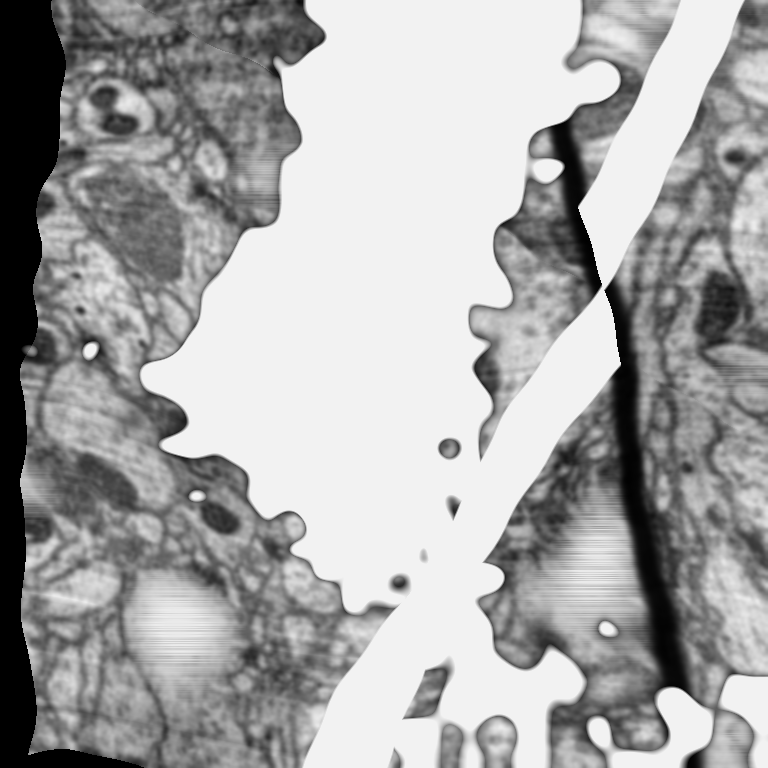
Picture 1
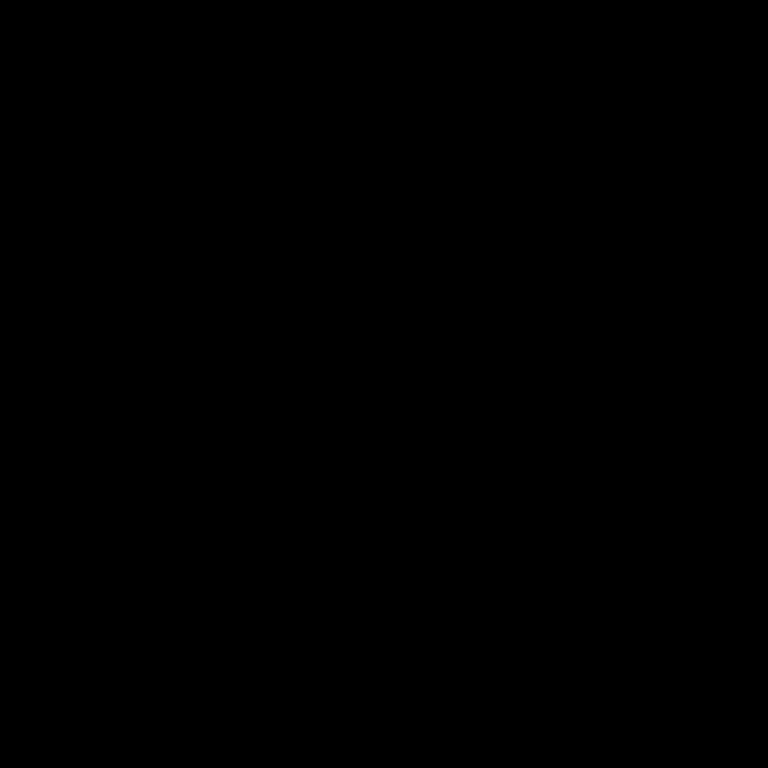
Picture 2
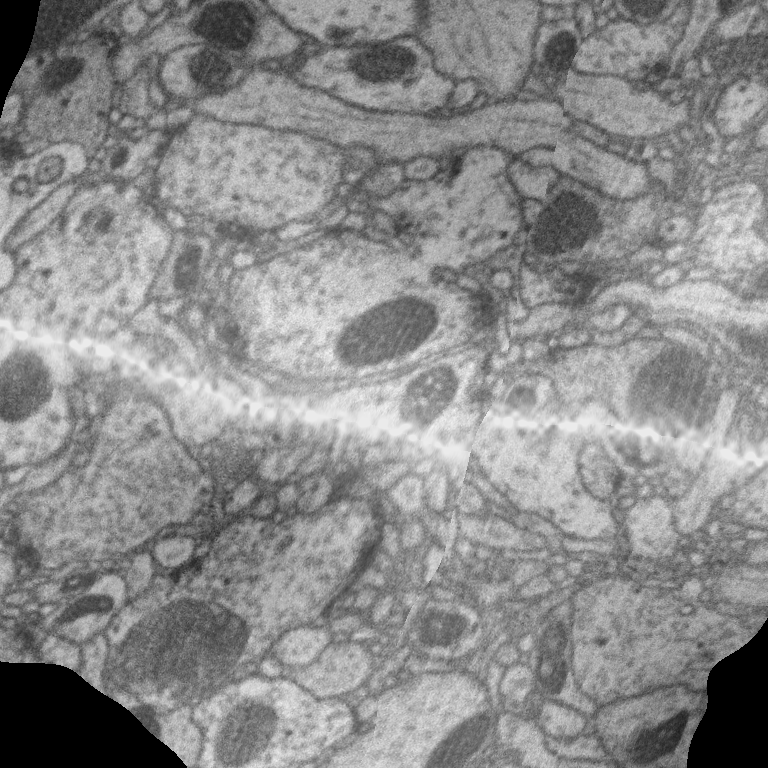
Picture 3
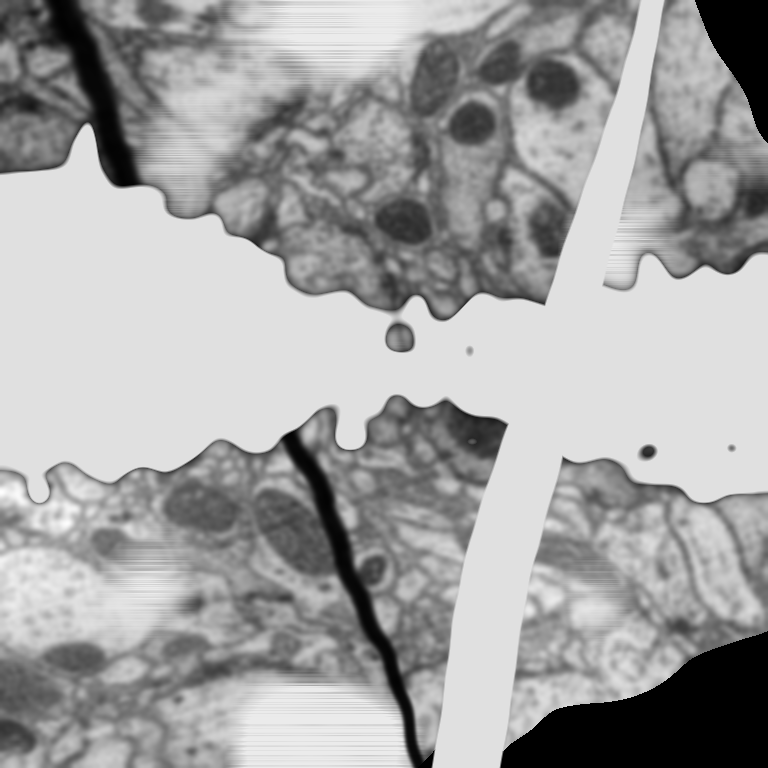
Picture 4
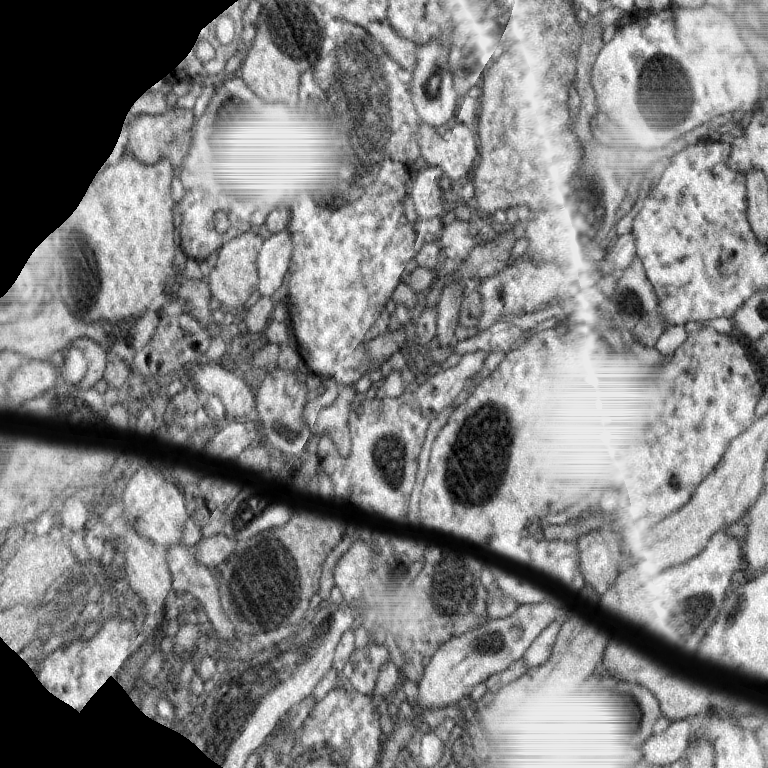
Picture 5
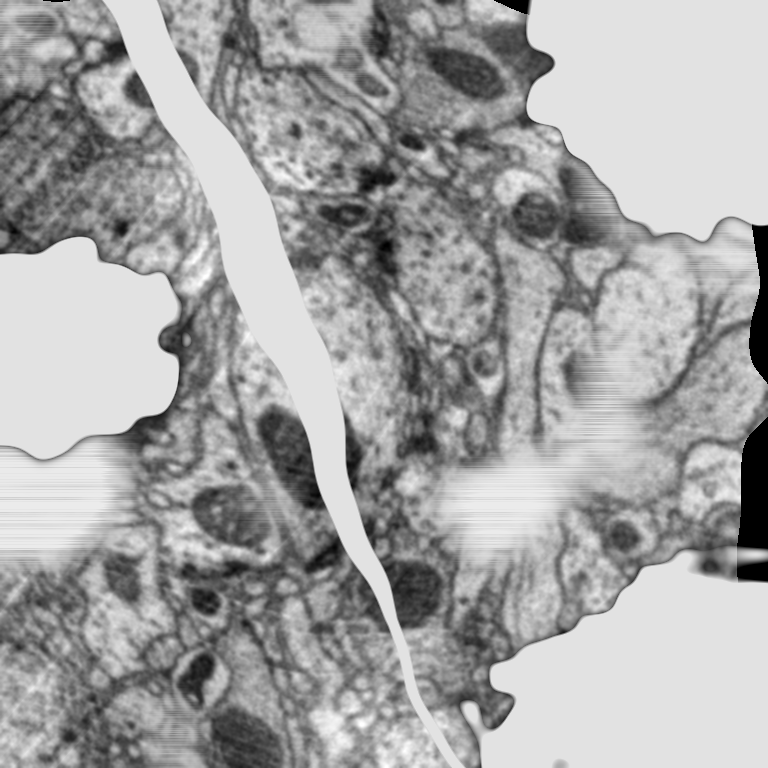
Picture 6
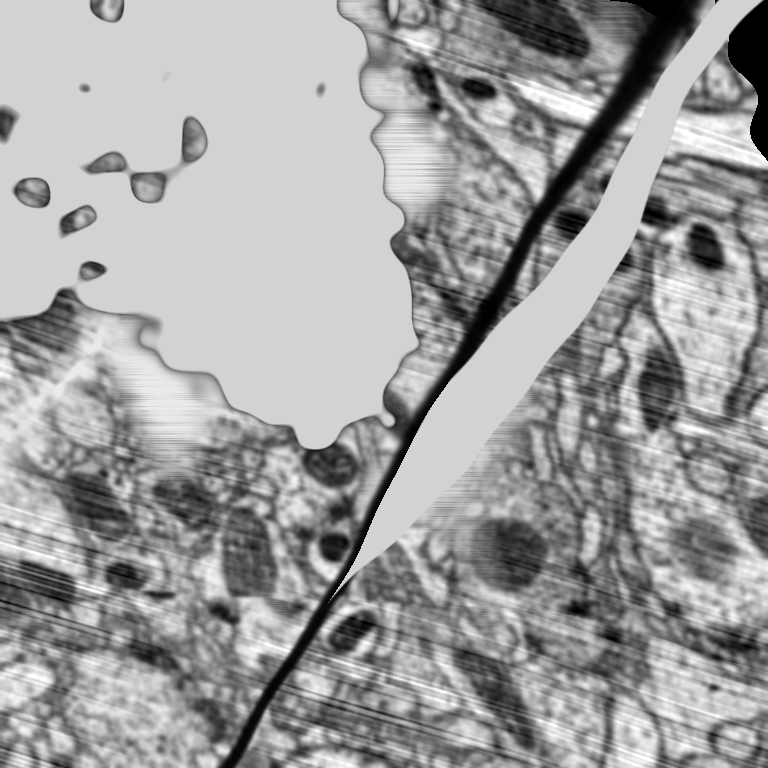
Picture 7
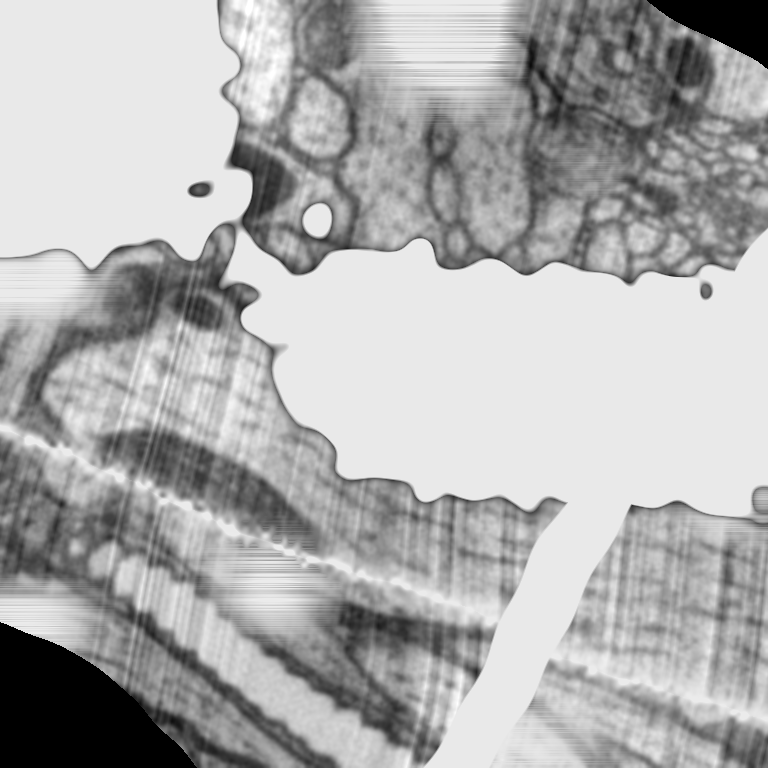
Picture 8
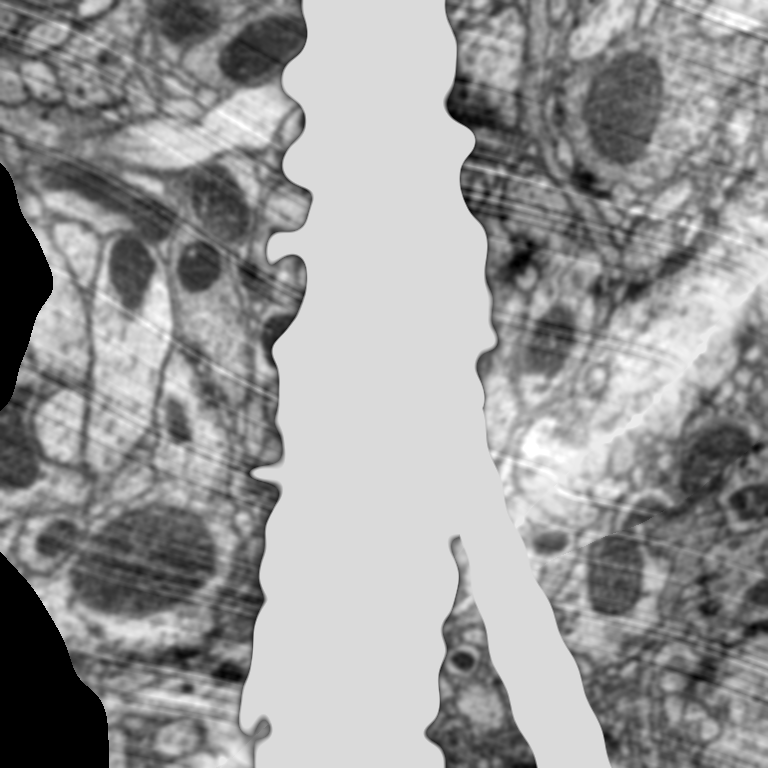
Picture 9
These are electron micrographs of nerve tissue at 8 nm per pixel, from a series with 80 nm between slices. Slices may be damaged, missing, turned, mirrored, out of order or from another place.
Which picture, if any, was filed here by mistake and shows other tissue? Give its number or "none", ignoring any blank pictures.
8

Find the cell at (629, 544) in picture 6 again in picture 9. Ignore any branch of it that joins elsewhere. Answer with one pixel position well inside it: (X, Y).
(134, 478)

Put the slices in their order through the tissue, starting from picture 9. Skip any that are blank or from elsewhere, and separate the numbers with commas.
9, 4, 7, 1, 6, 3, 5

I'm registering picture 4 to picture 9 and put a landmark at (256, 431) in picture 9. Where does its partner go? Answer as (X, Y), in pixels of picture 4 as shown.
(475, 279)

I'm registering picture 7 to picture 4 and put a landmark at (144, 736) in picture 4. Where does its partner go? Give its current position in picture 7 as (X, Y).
(61, 678)

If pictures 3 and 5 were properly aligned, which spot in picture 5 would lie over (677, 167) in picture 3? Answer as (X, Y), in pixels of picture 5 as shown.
(431, 721)

